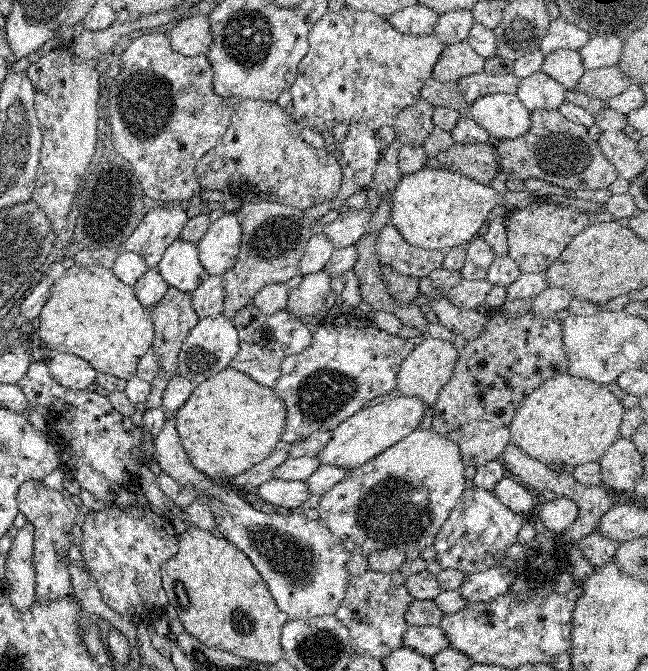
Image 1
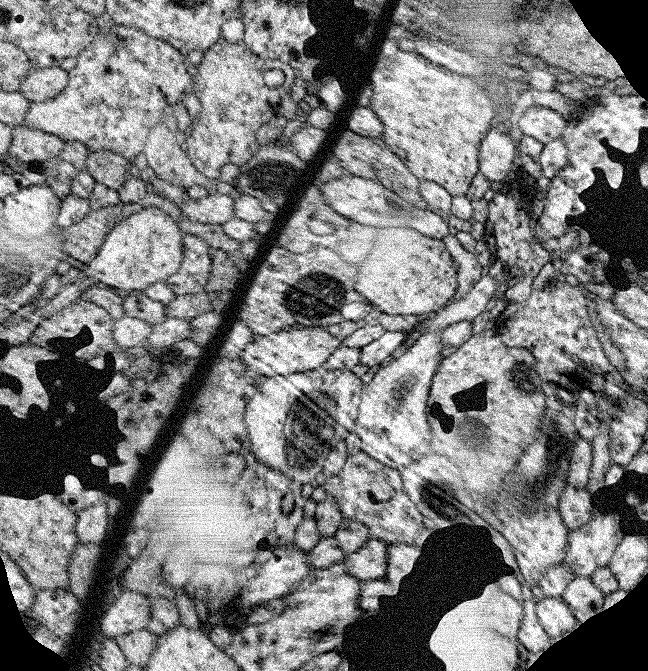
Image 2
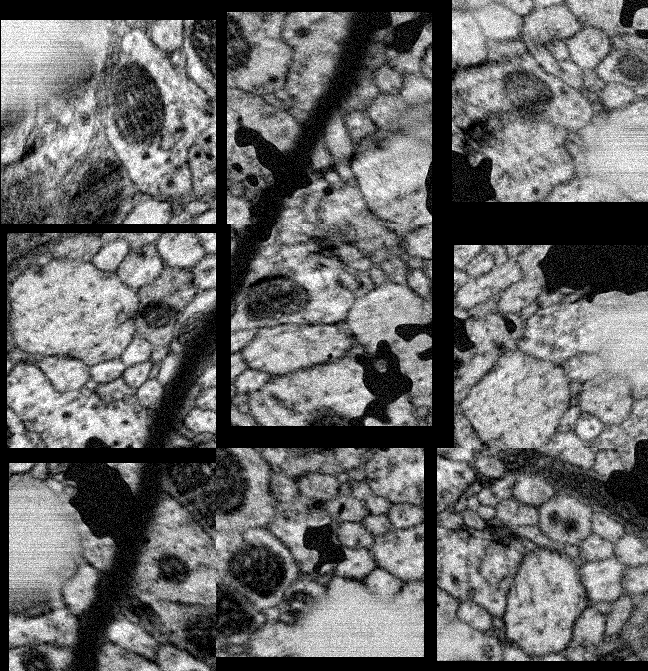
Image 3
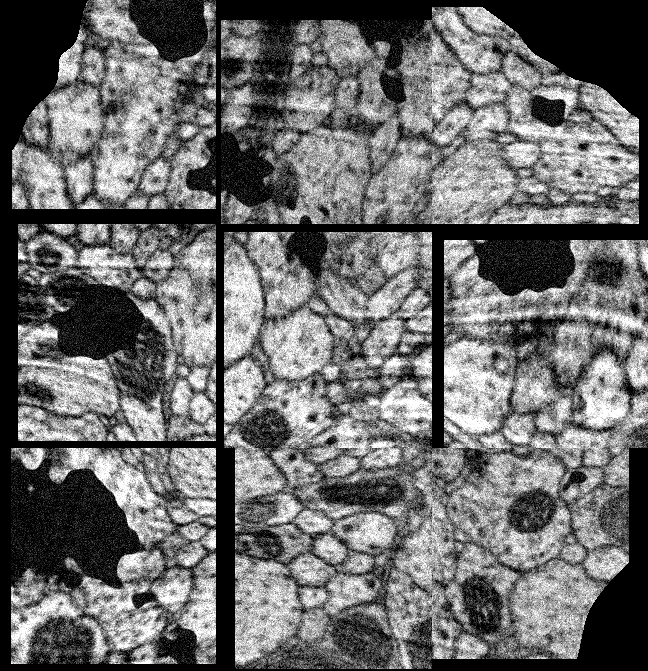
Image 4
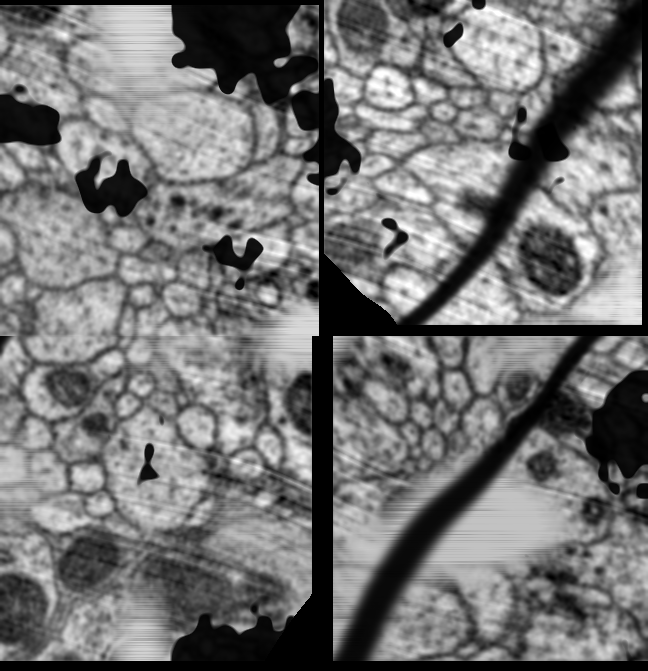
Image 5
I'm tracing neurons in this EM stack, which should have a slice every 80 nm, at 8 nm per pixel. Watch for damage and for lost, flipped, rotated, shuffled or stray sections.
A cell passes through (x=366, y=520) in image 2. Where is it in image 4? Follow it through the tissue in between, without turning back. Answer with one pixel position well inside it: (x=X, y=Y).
(x=117, y=272)

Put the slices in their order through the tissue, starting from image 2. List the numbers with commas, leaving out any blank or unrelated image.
2, 1, 5, 3, 4

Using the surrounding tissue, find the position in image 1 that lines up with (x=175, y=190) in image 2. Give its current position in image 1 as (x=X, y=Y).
(x=372, y=184)

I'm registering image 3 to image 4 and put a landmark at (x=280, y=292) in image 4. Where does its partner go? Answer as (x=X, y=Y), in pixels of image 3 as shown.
(x=408, y=357)

